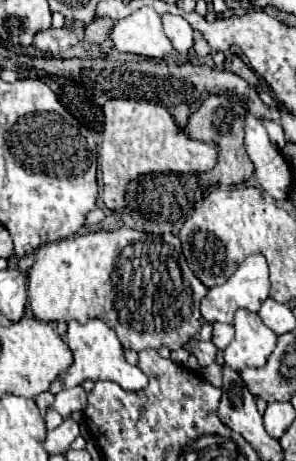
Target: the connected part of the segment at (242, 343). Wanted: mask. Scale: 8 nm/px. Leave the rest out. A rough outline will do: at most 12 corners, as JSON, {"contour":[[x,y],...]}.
{"contour":[[236,311],[236,339],[224,351],[238,373],[262,367],[278,335],[258,313]]}

